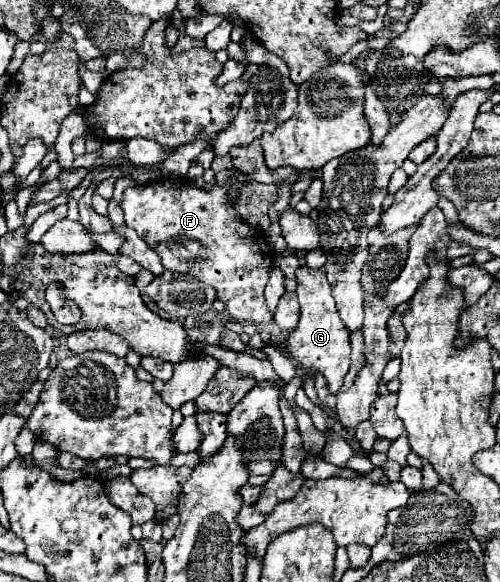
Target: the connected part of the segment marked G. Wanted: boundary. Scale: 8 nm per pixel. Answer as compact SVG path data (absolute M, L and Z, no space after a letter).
M301 266L297 272L297 298L301 304L301 316L297 328L289 334L285 344L285 354L301 368L305 374L323 374L329 392L335 394L343 386L343 378L349 370L349 330L341 322L335 300L331 296L331 286L325 278L325 270L311 270Z

